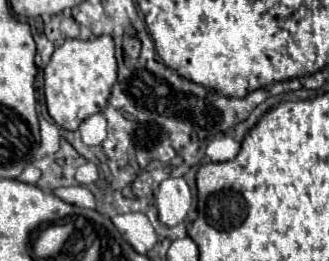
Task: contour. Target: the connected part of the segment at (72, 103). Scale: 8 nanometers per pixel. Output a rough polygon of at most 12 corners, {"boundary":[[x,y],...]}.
{"boundary":[[110,35],[66,39],[44,69],[50,117],[68,131],[106,109]]}

